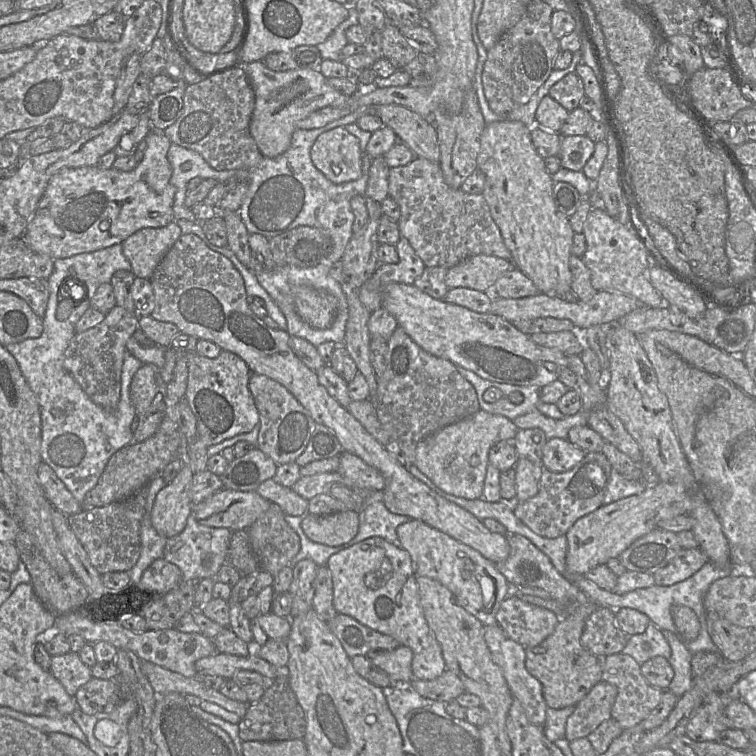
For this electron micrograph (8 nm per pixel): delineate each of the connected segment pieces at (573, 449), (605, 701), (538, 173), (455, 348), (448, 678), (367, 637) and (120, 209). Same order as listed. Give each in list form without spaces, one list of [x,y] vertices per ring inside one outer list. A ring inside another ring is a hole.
[[[551,438],[543,447],[542,465],[552,472],[566,472],[581,462],[585,454],[568,439]]]
[[[601,681],[574,706],[565,727],[565,739],[569,742],[585,738],[602,722],[611,718],[611,710],[617,696],[617,688]]]
[[[510,120],[486,124],[477,169],[485,175],[482,195],[512,255],[512,266],[532,280],[540,293],[562,298],[571,290],[569,259],[575,233],[569,218],[556,207],[554,181],[532,143],[531,127]]]
[[[386,284],[382,307],[395,317],[398,326],[424,351],[449,360],[486,380],[543,387],[558,380],[562,369],[568,367],[565,353],[536,344],[529,335],[520,332],[501,316],[477,313],[443,299],[434,299],[413,284]]]
[[[447,669],[433,680],[413,679],[410,686],[422,697],[443,703],[454,700],[465,692],[464,684],[460,678]]]
[[[337,613],[326,623],[350,658],[365,656],[371,650],[391,650],[400,646],[393,637],[377,632],[345,614]]]
[[[153,128],[145,138],[147,147],[143,159],[131,171],[93,165],[56,172],[21,236],[25,244],[53,260],[68,258],[122,243],[142,228],[164,227],[174,221],[176,189],[170,183],[172,167],[167,159],[172,142],[164,131]],[[103,220],[110,223],[107,231],[99,228]]]

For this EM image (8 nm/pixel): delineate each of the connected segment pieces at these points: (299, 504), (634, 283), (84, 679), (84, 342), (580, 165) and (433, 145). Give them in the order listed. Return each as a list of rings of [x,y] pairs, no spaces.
[[[273,478],[262,482],[256,492],[271,503],[277,504],[284,514],[292,516],[304,516],[308,513],[308,501],[291,487],[285,487],[277,483]]]
[[[592,208],[582,234],[586,240],[586,250],[581,259],[590,270],[591,284],[596,291],[626,294],[635,297],[641,306],[669,306],[648,279],[648,270],[654,265],[648,247],[628,226],[612,218],[603,208]]]
[[[72,651],[52,656],[50,672],[73,697],[92,678],[91,668],[81,660],[78,653]]]
[[[115,305],[96,326],[76,333],[64,354],[64,368],[78,382],[88,397],[107,411],[114,411],[121,395],[121,373],[126,342],[138,329],[142,316]]]
[[[587,135],[562,136],[558,154],[561,167],[571,171],[582,171],[594,149],[595,143]]]
[[[397,104],[378,105],[373,109],[383,124],[394,130],[398,141],[407,145],[416,157],[440,162],[435,126],[416,112]]]

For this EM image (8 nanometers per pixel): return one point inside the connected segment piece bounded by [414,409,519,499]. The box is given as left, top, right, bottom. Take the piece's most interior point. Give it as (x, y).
(455, 458)

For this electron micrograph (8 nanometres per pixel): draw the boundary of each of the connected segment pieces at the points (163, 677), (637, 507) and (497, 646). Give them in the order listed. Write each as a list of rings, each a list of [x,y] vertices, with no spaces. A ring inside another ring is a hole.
[[[142,660],[141,670],[148,678],[157,695],[180,693],[195,695],[236,713],[243,718],[248,709],[248,703],[235,701],[223,695],[220,691],[207,687],[195,678],[186,677],[152,662]]]
[[[661,481],[646,487],[641,493],[601,505],[593,512],[579,518],[565,534],[568,543],[566,554],[568,572],[573,575],[585,575],[597,565],[606,564],[609,559],[619,557],[635,540],[657,528],[660,521],[689,513],[691,509],[692,495],[684,485]]]
[[[498,624],[484,626],[484,638],[493,661],[500,667],[513,698],[517,699],[522,705],[528,721],[536,726],[543,727],[548,706],[543,697],[541,683],[525,667],[526,648],[509,638]]]

